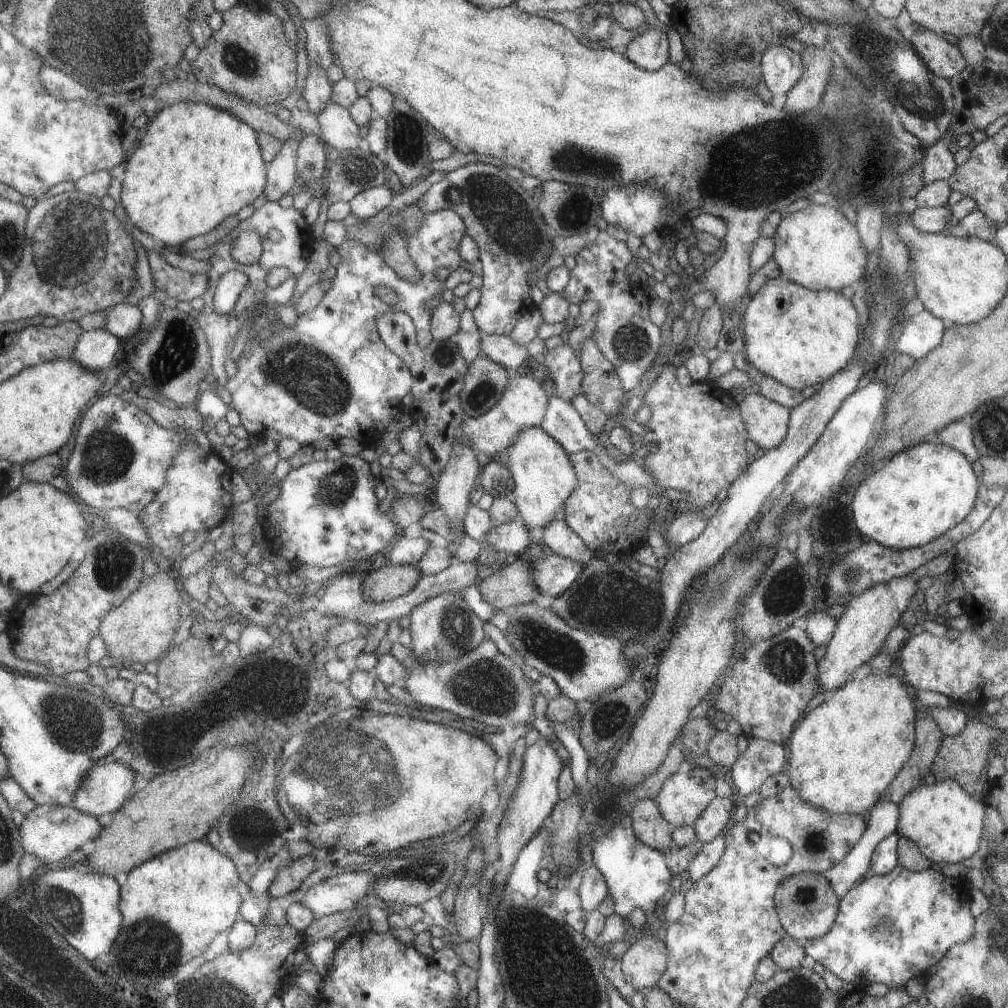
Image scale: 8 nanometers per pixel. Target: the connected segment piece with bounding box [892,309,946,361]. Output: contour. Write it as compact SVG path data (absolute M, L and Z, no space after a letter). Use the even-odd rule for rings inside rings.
M925 309L904 322L899 338L892 348L916 361L925 356L942 339L945 323Z

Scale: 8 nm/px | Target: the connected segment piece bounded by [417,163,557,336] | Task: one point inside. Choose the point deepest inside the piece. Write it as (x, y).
(513, 238)

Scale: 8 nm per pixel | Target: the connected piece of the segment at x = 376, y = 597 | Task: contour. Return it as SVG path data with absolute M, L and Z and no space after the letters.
M385 564L364 575L363 592L373 602L392 601L409 594L423 578L416 565Z

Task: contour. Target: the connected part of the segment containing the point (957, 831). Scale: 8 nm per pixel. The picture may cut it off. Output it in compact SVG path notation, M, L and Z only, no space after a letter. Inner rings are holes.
M943 779L933 784L921 784L907 793L897 804L898 815L895 830L882 838L870 856L871 872L882 875L889 872L896 861L898 837L908 838L918 851L932 863L977 861L978 842L982 838L985 805L973 799L951 779Z

